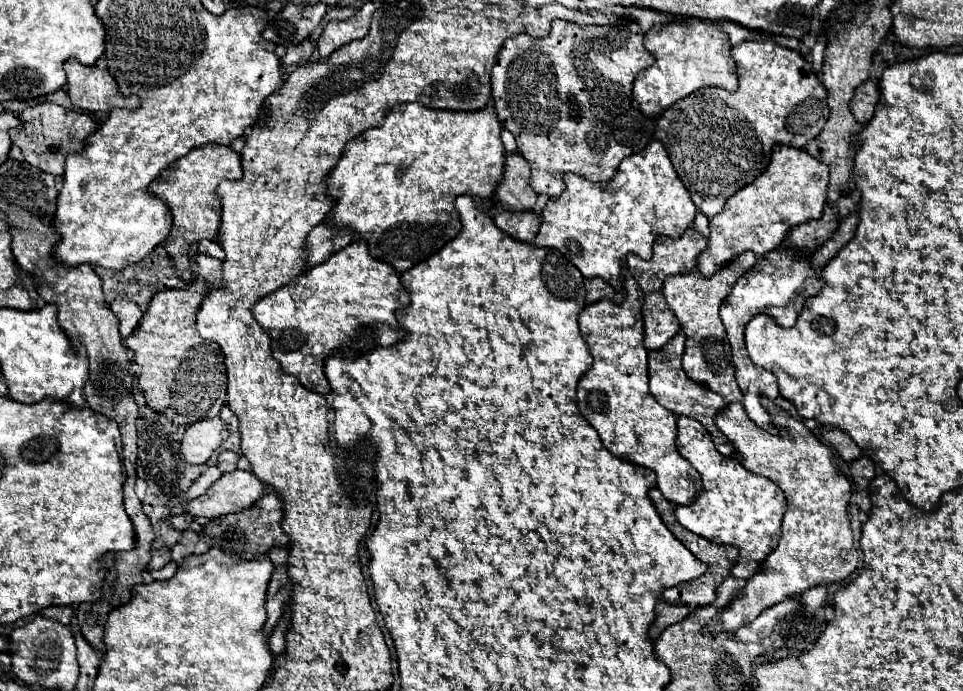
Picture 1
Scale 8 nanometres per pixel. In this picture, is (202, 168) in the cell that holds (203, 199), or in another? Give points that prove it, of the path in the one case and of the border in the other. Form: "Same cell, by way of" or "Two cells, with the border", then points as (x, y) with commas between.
Same cell, by way of (205, 187)

